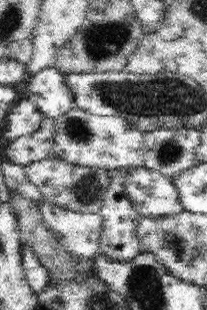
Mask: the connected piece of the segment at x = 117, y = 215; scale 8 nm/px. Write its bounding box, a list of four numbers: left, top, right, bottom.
[99,171,141,264]

